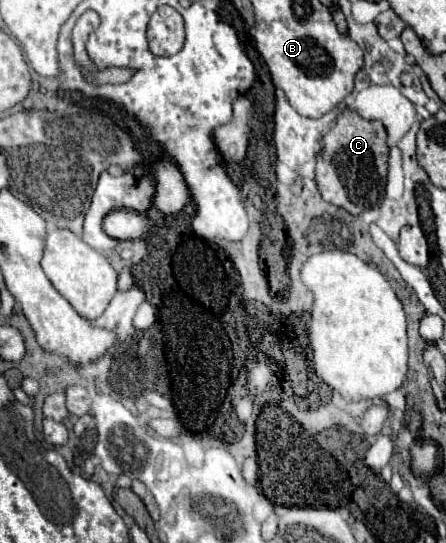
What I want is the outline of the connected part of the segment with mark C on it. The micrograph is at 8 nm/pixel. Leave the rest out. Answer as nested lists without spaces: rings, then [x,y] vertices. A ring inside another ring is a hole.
[[[344,109],[336,125],[322,137],[322,153],[316,161],[316,185],[322,199],[352,215],[378,207],[384,201],[388,153],[388,133],[382,121],[368,121],[356,111]]]

